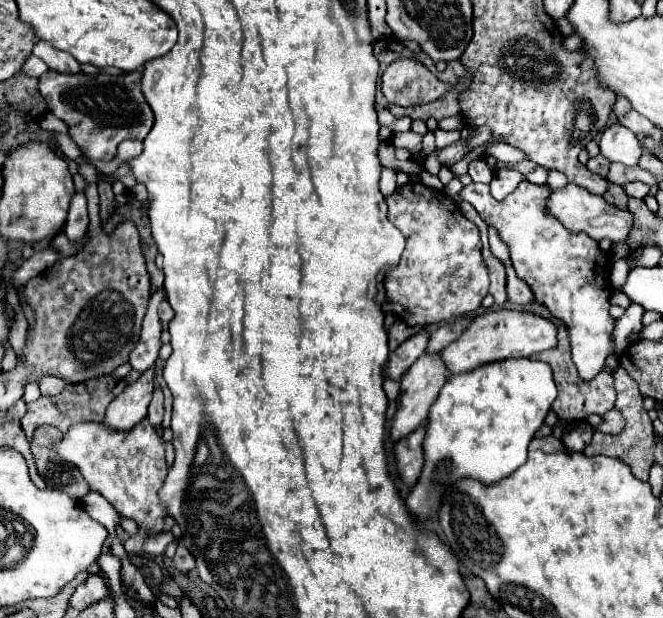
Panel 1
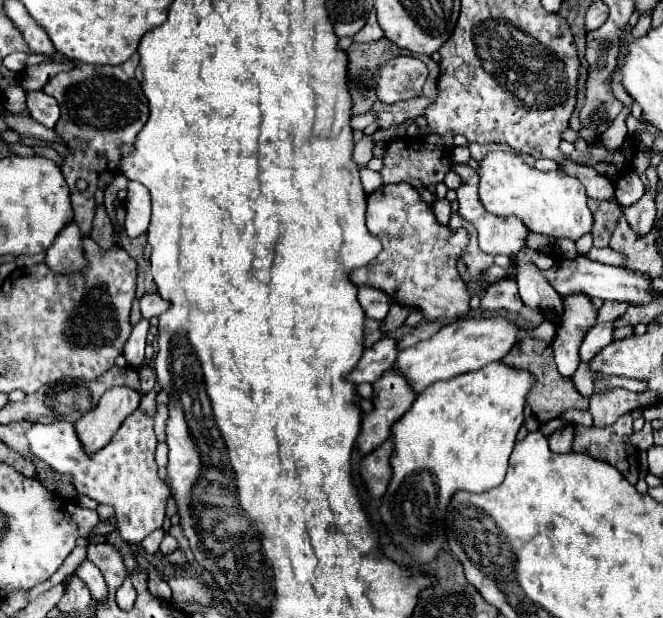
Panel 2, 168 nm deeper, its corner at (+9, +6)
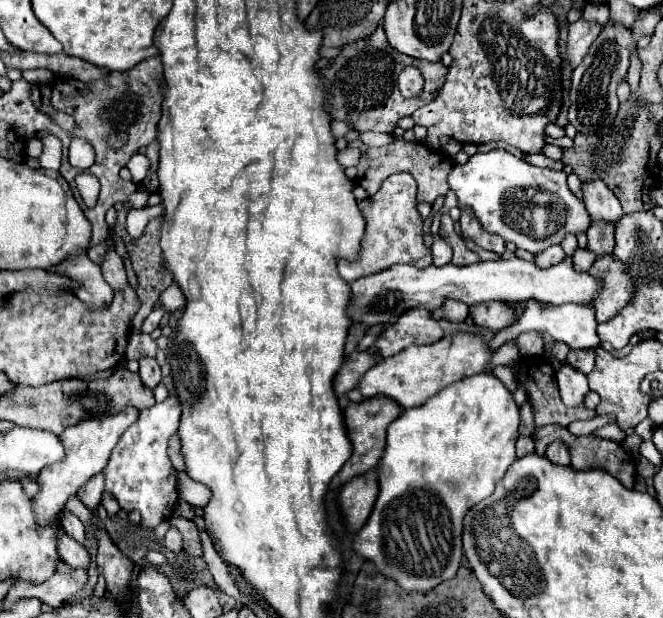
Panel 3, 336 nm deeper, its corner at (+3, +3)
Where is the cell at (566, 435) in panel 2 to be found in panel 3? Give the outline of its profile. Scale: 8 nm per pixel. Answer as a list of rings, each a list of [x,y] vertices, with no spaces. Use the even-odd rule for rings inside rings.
[[[560,440],[552,442],[548,448],[546,448],[546,456],[548,460],[556,462],[556,464],[570,464],[570,452],[568,452],[568,446]]]

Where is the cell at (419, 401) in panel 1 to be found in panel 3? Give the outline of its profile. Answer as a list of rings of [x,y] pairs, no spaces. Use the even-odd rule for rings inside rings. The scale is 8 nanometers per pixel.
[[[372,396],[368,400],[362,400],[358,406],[354,406],[354,402],[348,404],[348,408],[344,410],[344,420],[346,420],[346,428],[348,428],[354,452],[352,452],[350,460],[342,466],[342,470],[336,474],[330,488],[336,488],[336,486],[348,482],[350,478],[364,474],[378,466],[378,462],[386,450],[386,428],[390,426],[390,422],[394,422],[400,416],[400,412],[402,412],[402,406],[388,396]]]

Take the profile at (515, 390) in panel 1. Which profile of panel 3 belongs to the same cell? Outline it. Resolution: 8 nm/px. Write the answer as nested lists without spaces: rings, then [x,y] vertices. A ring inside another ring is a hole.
[[[492,372],[458,380],[422,406],[404,410],[388,428],[386,452],[378,466],[380,494],[366,526],[354,542],[356,552],[372,560],[384,576],[394,578],[406,590],[426,592],[454,578],[462,560],[462,518],[468,508],[494,492],[496,482],[504,478],[516,460],[518,426],[520,408],[510,390]]]

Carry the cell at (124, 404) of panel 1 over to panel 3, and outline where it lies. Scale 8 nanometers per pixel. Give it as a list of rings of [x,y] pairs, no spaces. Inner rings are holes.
[[[128,406],[122,412],[108,416],[108,418],[90,418],[90,420],[82,420],[76,426],[66,428],[60,434],[60,440],[66,448],[66,458],[62,460],[62,464],[50,464],[40,472],[38,484],[40,484],[40,494],[34,496],[34,512],[38,516],[40,524],[48,524],[64,506],[64,502],[78,492],[80,486],[84,486],[88,482],[88,478],[92,478],[94,474],[100,474],[104,470],[104,466],[108,464],[110,452],[114,450],[114,446],[118,444],[120,436],[124,434],[124,430],[134,424],[138,420],[138,408]]]

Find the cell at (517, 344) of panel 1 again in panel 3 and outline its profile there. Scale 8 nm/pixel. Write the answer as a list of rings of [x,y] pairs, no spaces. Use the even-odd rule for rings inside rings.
[[[454,332],[434,344],[410,346],[402,350],[398,356],[384,358],[366,372],[366,376],[360,380],[360,390],[364,398],[370,398],[374,394],[386,394],[394,398],[402,408],[414,408],[424,404],[430,396],[440,392],[442,388],[462,380],[464,376],[486,372],[490,368],[492,354],[494,352],[490,350],[488,342],[480,334]]]

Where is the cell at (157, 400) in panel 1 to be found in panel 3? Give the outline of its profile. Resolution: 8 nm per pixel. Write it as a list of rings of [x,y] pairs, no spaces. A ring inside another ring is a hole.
[[[142,358],[138,372],[148,388],[156,388],[160,384],[160,366],[154,358]]]

